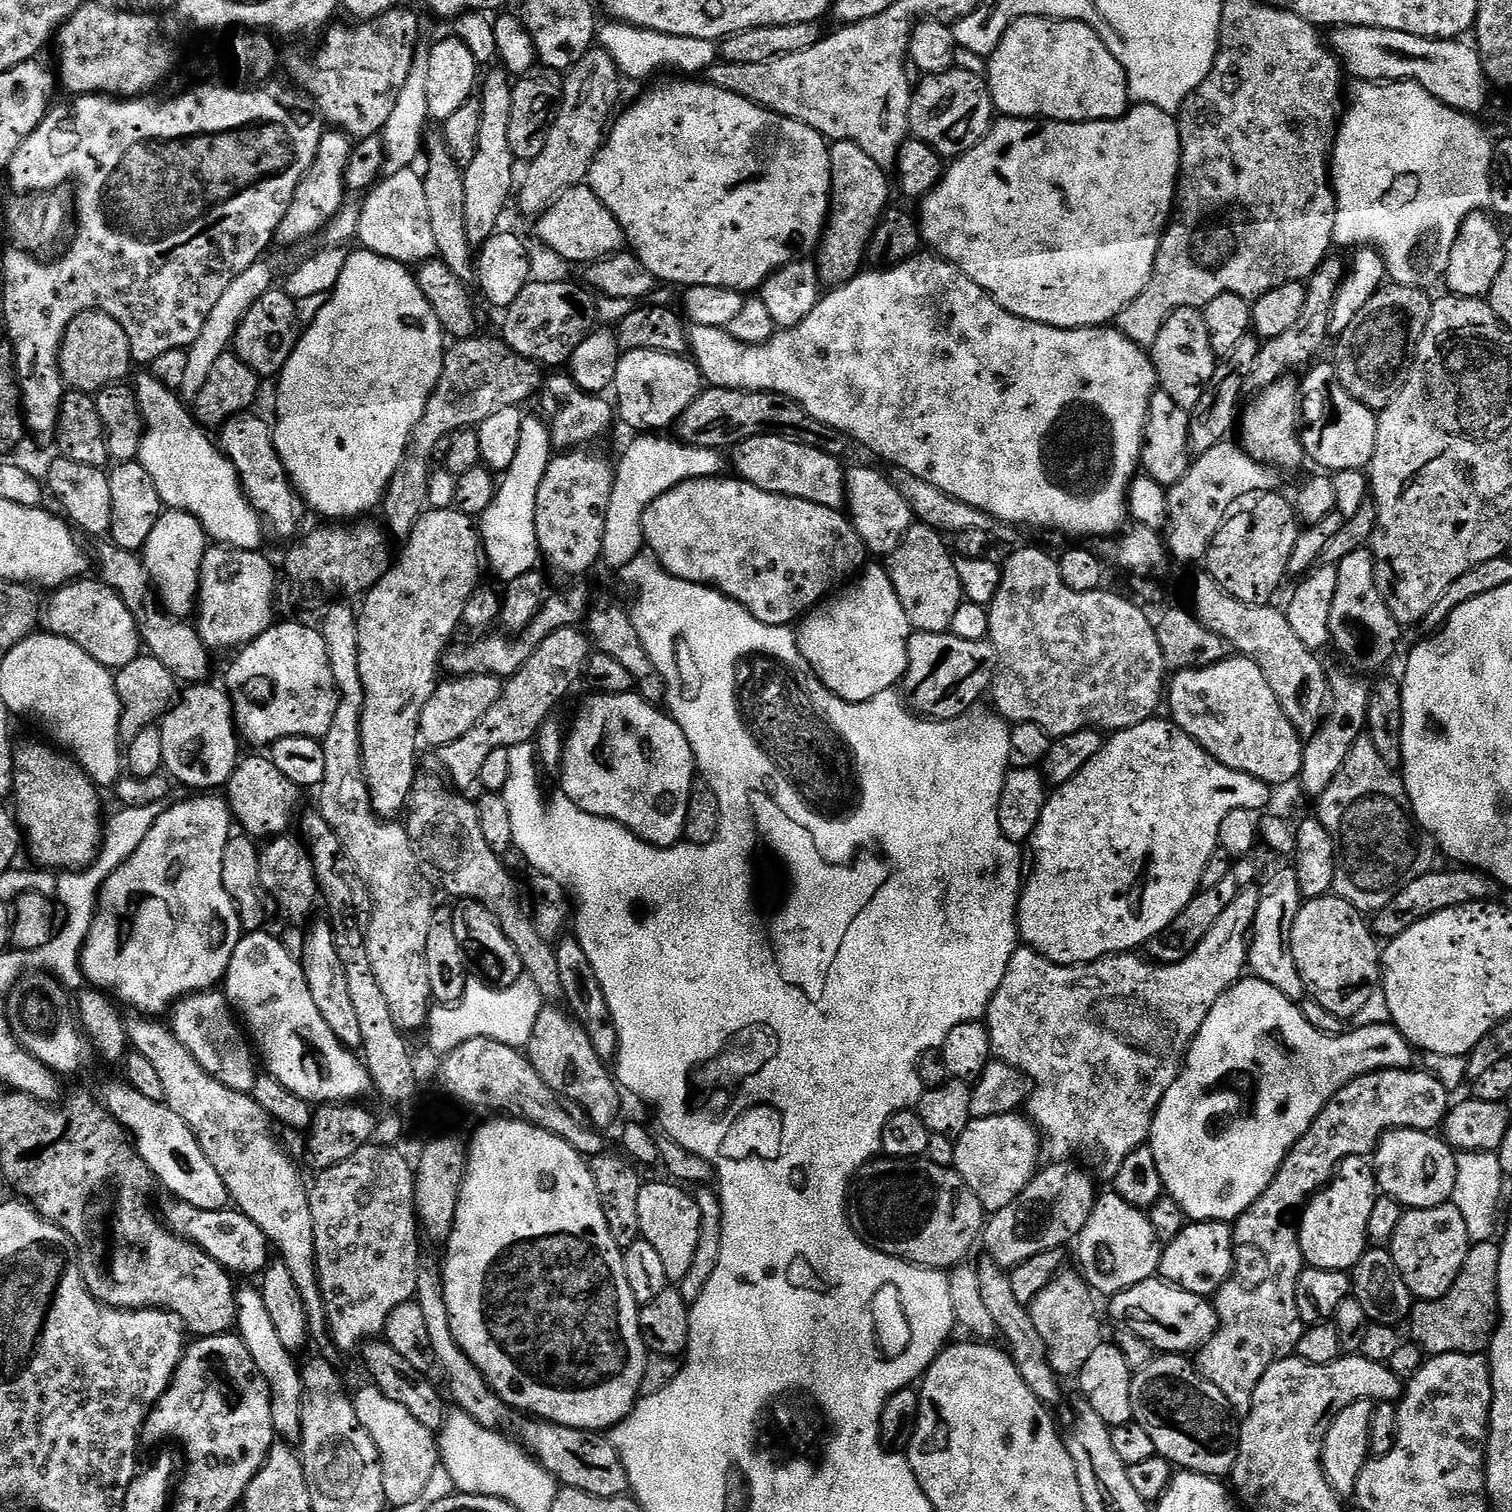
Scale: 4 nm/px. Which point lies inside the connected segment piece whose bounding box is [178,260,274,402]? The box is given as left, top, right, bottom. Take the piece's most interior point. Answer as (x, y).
(216, 337)

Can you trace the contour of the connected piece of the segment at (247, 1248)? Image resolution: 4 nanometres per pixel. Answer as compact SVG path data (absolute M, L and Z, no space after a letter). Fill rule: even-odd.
M171 1202L162 1212L162 1220L169 1232L184 1240L191 1240L203 1252L210 1254L229 1273L240 1276L252 1276L263 1273L270 1263L270 1245L266 1234L246 1214L231 1207L222 1210L198 1210L189 1204ZM237 1272L237 1273L236 1273Z

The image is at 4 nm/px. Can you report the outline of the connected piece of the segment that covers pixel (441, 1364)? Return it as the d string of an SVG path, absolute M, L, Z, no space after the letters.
M428 1266L421 1267L420 1273L418 1274L418 1278L416 1279L416 1295L414 1297L415 1302L418 1306L422 1306L422 1314L426 1317L426 1331L430 1334L430 1346L434 1346L434 1354L436 1355L436 1364L438 1368L441 1368L444 1371L444 1376L448 1379L448 1392L446 1388L446 1396L449 1401L453 1400L455 1407L459 1409L459 1411L465 1412L466 1414L470 1414L470 1418L474 1418L474 1422L478 1422L482 1426L486 1426L487 1428L494 1428L498 1432L503 1432L505 1434L511 1433L513 1437L518 1441L521 1448L524 1449L525 1452L528 1453L529 1456L532 1457L533 1460L536 1460L542 1467L547 1470L547 1472L555 1478L557 1485L563 1486L565 1488L573 1488L574 1490L582 1490L586 1494L590 1494L591 1496L597 1496L598 1498L614 1498L615 1496L625 1495L629 1491L628 1486L628 1475L626 1474L626 1466L622 1466L622 1458L618 1454L618 1450L616 1449L615 1443L611 1439L607 1440L607 1435L601 1434L599 1432L587 1432L586 1430L582 1430L581 1428L571 1428L570 1426L562 1426L561 1424L551 1424L549 1420L542 1420L539 1418L529 1418L527 1415L521 1414L514 1409L511 1408L509 1404L506 1402L502 1402L502 1398L498 1398L496 1396L496 1392L494 1389L484 1381L484 1376L481 1372L478 1371L475 1366L468 1361L468 1355L460 1349L458 1346L458 1342L454 1338L454 1334L452 1333L452 1327L450 1326L450 1322L448 1321L448 1311L446 1310L446 1298L444 1297L444 1281L442 1279L442 1272L439 1267L436 1268L428 1268Z

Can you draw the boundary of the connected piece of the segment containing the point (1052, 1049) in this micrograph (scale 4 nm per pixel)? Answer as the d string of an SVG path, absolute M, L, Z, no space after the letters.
M1259 887L1243 888L1238 894L1238 898L1234 898L1234 902L1230 902L1230 906L1226 906L1226 910L1222 910L1222 918L1218 918L1218 922L1214 922L1214 930L1210 930L1210 934L1206 934L1206 938L1202 938L1198 950L1194 950L1194 954L1190 954L1190 958L1177 964L1155 964L1139 955L1136 957L1136 954L1105 956L1104 959L1095 960L1092 964L1055 964L1044 956L1039 956L1032 948L1017 947L1016 952L1010 958L1010 966L1006 966L1002 986L998 986L994 998L988 1004L986 1027L992 1043L993 1057L999 1063L1014 1066L1030 1081L1030 1095L1026 1101L1026 1112L1032 1123L1042 1133L1047 1151L1049 1148L1056 1155L1053 1157L1068 1158L1071 1157L1068 1156L1071 1152L1093 1151L1093 1158L1098 1163L1104 1164L1100 1168L1101 1174L1108 1179L1108 1182L1112 1182L1115 1181L1116 1172L1122 1166L1122 1162L1126 1162L1126 1158L1130 1158L1130 1154L1134 1154L1134 1150L1145 1147L1149 1143L1152 1134L1152 1116L1156 1112L1156 1107L1162 1102L1166 1090L1170 1090L1170 1086L1174 1086L1174 1082L1180 1076L1180 1069L1187 1057L1188 1050L1196 1041L1198 1030L1202 1030L1202 1022L1206 1022L1214 1002L1218 1002L1218 998L1222 998L1222 994L1230 991L1245 975L1250 933L1254 918L1258 914L1259 901Z

